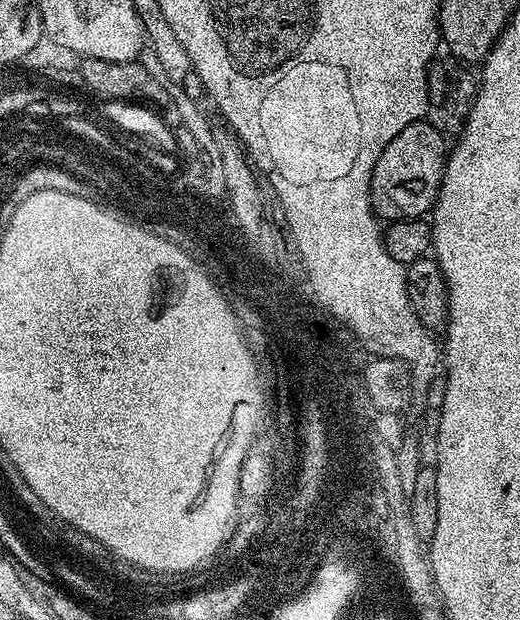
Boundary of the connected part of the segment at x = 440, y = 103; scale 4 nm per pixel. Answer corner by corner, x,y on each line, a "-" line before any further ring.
439,26
434,30
433,47
429,57
426,58
424,76
422,77
422,90
426,90
426,106
422,106
422,114
418,118
410,118
406,122
409,126
431,126
434,134
439,134
442,140
442,166
438,166
438,186
434,186
434,198
430,198
430,206
426,210
418,210
418,214
386,214
380,219
383,231
394,226
426,226
427,239
431,244
436,240
436,224
438,222
438,202
441,202
442,190
445,189
446,170
458,153
458,146
466,138
470,120
473,118
473,109
478,106
479,99
483,97
486,82
486,69
490,65
490,58
501,45
504,34
501,32
490,38
490,46
482,50
482,54
474,54
474,59
467,60
466,54
458,54
444,36
444,28

